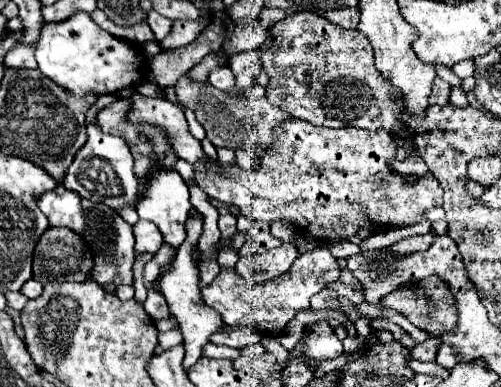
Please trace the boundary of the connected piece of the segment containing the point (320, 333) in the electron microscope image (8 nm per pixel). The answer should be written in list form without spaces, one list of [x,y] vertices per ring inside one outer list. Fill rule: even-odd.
[[[317,322],[308,326],[302,344],[304,356],[314,358],[314,360],[332,360],[344,354],[342,342],[336,338],[328,322]]]

